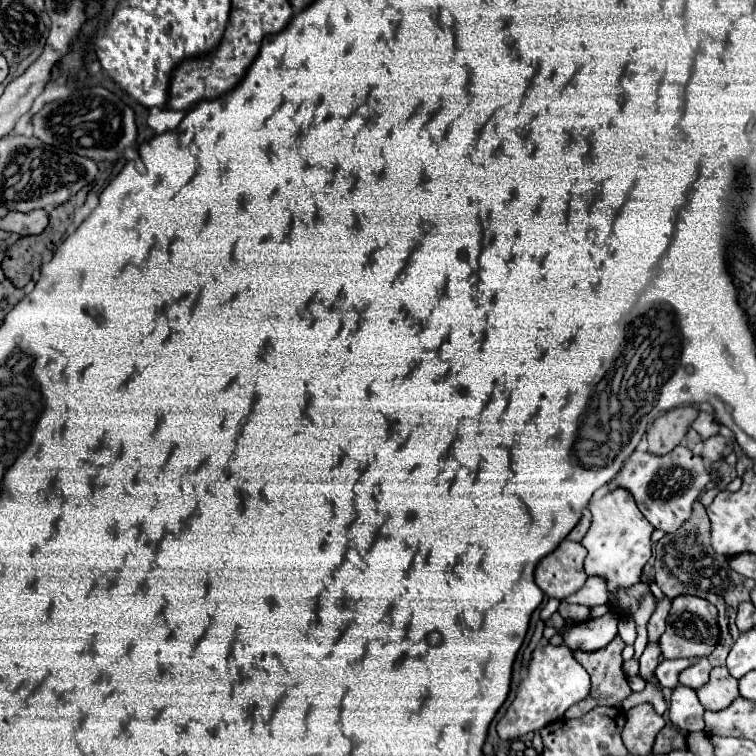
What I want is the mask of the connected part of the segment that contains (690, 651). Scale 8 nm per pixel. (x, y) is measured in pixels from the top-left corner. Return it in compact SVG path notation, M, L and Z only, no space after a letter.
M678 595L672 601L672 609L670 609L670 615L666 619L666 631L660 637L662 657L664 659L678 659L678 657L698 659L698 657L706 657L716 647L718 637L720 637L718 611L714 609L714 605L706 599L702 599L702 597Z

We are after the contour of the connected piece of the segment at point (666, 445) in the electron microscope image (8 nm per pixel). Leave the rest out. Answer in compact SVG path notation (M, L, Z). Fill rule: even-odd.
M692 405L676 407L676 409L670 409L668 413L660 415L650 425L650 435L646 433L648 451L656 453L656 455L670 453L684 439L686 429L692 425L692 421L696 417L698 417L698 409Z

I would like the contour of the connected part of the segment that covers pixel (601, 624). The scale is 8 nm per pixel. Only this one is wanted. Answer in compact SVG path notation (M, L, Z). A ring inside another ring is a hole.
M608 611L602 617L590 619L586 623L578 623L564 633L564 641L570 649L596 651L606 647L618 633L618 615Z

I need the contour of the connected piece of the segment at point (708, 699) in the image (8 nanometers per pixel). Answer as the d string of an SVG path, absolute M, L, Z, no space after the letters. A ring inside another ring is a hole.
M714 667L708 683L702 685L696 695L706 711L722 711L740 695L738 681L728 673L726 667Z

